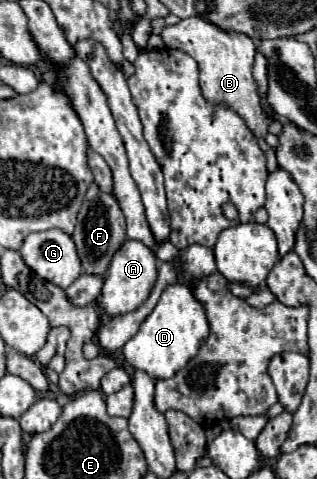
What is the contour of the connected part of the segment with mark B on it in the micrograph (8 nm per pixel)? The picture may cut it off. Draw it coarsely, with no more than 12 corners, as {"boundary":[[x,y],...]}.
{"boundary":[[202,16],[164,26],[168,48],[198,62],[202,96],[256,138],[274,118],[252,76],[252,38]]}

